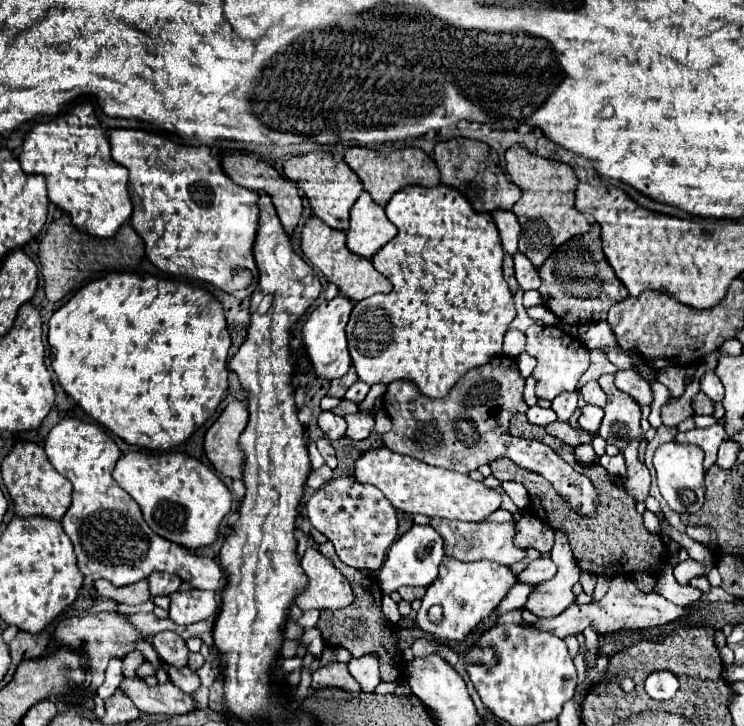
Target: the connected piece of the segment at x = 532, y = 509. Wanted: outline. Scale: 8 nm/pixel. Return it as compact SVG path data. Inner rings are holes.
M552 439L552 449L566 461L572 465L574 471L588 475L588 479L592 479L592 485L598 491L598 509L596 515L584 517L576 511L572 511L568 507L568 503L564 501L562 495L556 493L556 489L544 479L538 477L536 473L524 471L522 467L516 467L516 463L500 457L494 459L490 463L492 467L492 475L500 481L518 481L528 489L530 505L528 505L528 513L538 517L540 521L548 523L554 529L562 529L568 539L570 539L570 547L574 553L574 559L578 561L582 571L594 573L594 575L604 575L604 577L618 577L618 575L626 575L632 577L638 571L648 571L650 567L656 569L660 567L662 561L666 561L668 549L664 551L664 545L660 541L658 535L650 535L642 523L642 515L636 511L636 501L624 491L622 479L616 475L610 475L604 467L600 465L580 465L574 459L574 451L572 447L568 447L566 443L562 443L560 439ZM616 515L624 515L624 519L620 519L620 523L616 523ZM664 555L664 559L660 559Z

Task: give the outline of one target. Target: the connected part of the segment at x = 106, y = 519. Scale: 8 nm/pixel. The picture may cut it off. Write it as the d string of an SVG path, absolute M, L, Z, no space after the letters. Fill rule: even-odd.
M62 419L48 433L44 449L54 469L74 485L72 505L60 523L74 545L78 567L84 577L92 581L108 579L112 585L122 587L146 579L154 571L166 571L178 575L184 583L196 589L222 589L224 575L216 561L194 555L156 535L144 523L138 503L122 487L116 487L112 471L120 459L120 449L102 427L80 419Z

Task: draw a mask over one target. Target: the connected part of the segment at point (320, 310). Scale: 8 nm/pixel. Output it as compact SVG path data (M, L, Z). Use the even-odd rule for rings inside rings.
M336 295L330 301L322 301L308 317L308 321L302 327L302 341L304 341L304 349L306 355L316 371L318 381L332 381L342 377L348 367L350 367L350 355L348 355L348 347L346 347L346 333L344 327L348 323L352 311L352 301L346 299L344 295Z

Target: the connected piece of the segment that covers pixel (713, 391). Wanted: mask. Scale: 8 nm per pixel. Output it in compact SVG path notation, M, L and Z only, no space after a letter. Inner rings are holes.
M708 371L702 379L700 379L700 391L706 393L714 403L724 399L724 387L720 383L720 379L716 377L714 371Z

